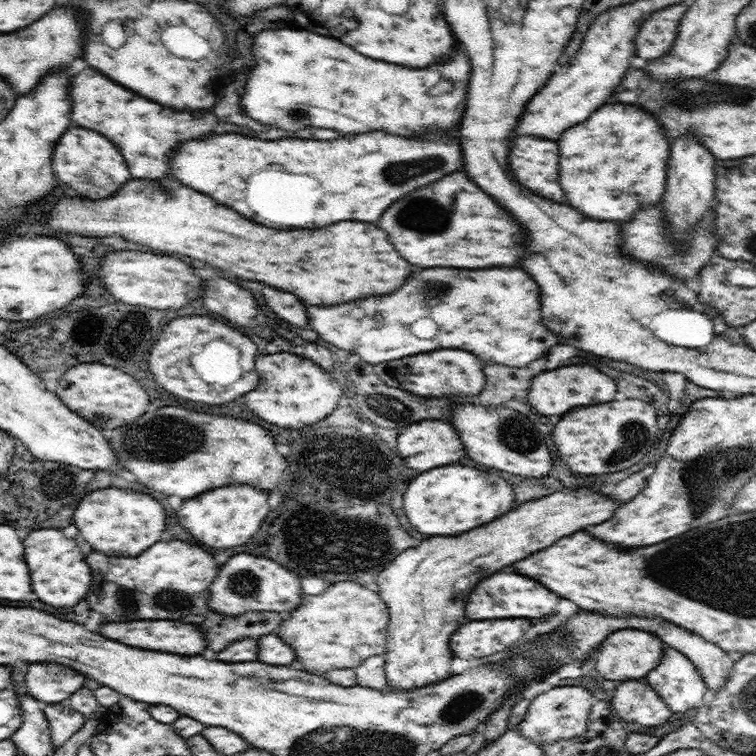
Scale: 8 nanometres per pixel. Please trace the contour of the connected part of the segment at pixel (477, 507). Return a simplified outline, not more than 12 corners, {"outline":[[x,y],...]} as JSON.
{"outline":[[446,466],[410,480],[404,512],[430,536],[506,514],[504,478]]}

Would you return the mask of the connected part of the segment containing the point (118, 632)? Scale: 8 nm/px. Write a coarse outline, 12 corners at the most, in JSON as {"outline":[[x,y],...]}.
{"outline":[[180,620],[106,622],[100,632],[144,650],[200,654],[202,628]]}

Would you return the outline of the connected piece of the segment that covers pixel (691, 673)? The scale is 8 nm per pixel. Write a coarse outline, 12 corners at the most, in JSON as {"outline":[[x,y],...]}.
{"outline":[[672,647],[644,680],[672,712],[700,707],[708,691]]}

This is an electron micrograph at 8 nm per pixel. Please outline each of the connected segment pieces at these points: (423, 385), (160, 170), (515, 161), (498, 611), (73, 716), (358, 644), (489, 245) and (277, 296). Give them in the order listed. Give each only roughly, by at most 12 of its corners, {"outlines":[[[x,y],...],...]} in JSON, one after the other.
{"outlines":[[[456,348],[373,364],[418,396],[478,394],[482,359]],[[90,66],[72,122],[112,140],[133,178],[168,176],[172,148],[214,134],[212,110],[174,110]],[[512,138],[509,167],[522,185],[554,202],[558,182],[554,140]],[[518,572],[482,580],[470,620],[540,618],[558,596]],[[60,702],[42,706],[56,749],[85,726]],[[332,583],[276,630],[326,676],[384,656],[389,610]],[[462,172],[378,220],[410,264],[512,266],[526,234]],[[272,286],[262,290],[266,305],[286,322],[309,328],[304,304]]]}

